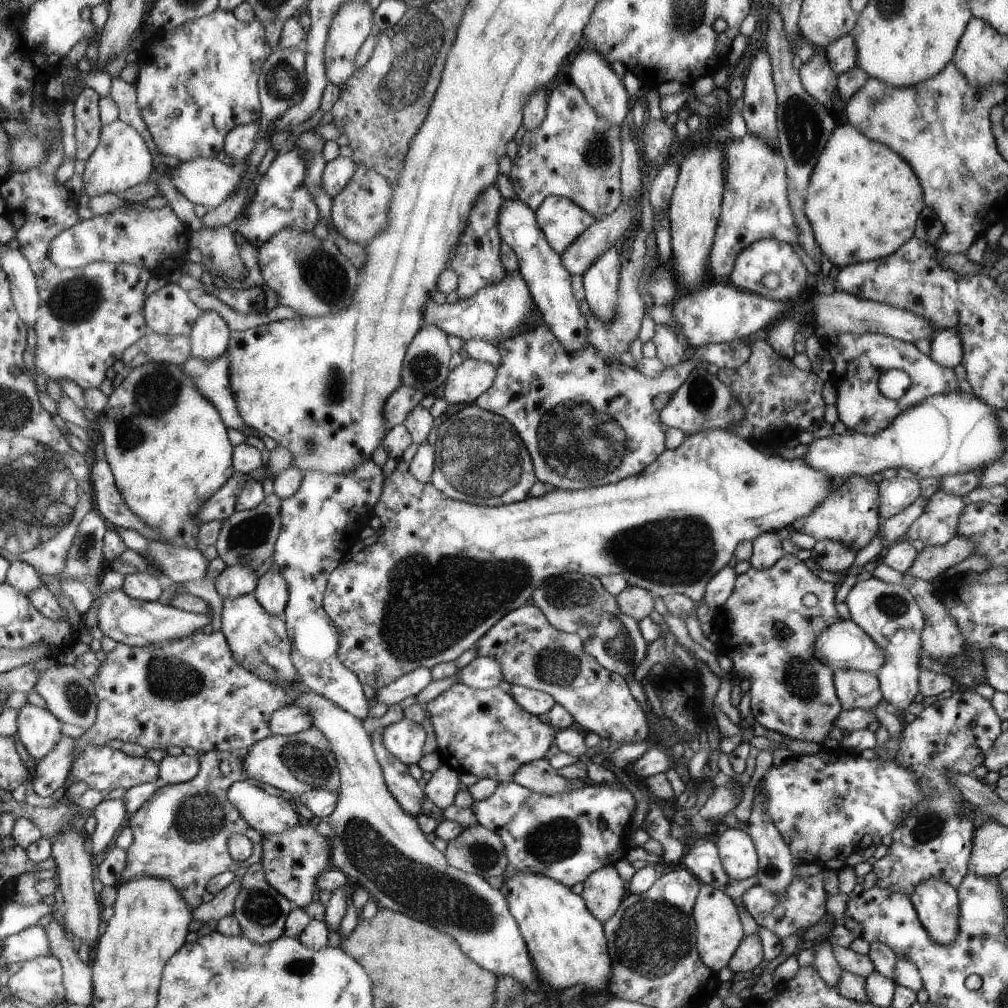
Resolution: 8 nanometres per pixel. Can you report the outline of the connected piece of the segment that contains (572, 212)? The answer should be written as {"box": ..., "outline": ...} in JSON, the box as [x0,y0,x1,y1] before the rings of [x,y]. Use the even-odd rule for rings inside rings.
{"box":[536,195,597,254],"outline":[[[555,195],[547,197],[536,214],[545,238],[558,254],[564,254],[568,246],[597,222],[576,202]]]}

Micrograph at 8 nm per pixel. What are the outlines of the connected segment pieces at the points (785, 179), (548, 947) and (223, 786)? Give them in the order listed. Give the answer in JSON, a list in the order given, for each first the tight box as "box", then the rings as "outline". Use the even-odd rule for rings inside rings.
[{"box":[709,132,800,280],"outline":[[[746,132],[740,140],[732,138],[727,141],[726,182],[726,201],[709,256],[711,275],[717,280],[729,279],[738,254],[755,241],[774,238],[778,242],[800,245],[797,216],[790,203],[789,171],[786,170],[786,160],[778,142],[768,146],[750,132]]]},{"box":[499,870,613,997],"outline":[[[528,870],[508,874],[506,871],[503,877],[504,884],[499,891],[508,900],[509,910],[525,936],[538,976],[553,992],[563,992],[566,988],[584,984],[584,991],[588,994],[596,997],[606,995],[603,991],[613,974],[613,962],[603,923],[590,914],[585,899],[576,896],[570,886],[564,886],[544,874],[530,874]]]},{"box":[120,746,264,910],"outline":[[[246,746],[230,750],[230,752],[214,750],[201,754],[199,774],[196,774],[189,782],[163,784],[134,815],[128,817],[127,824],[133,832],[134,841],[127,850],[128,864],[120,878],[120,884],[128,882],[132,878],[140,878],[140,876],[166,878],[166,880],[174,882],[174,886],[180,890],[180,894],[186,898],[186,902],[194,910],[203,903],[202,896],[206,891],[206,886],[214,877],[224,872],[235,873],[239,868],[248,869],[262,859],[264,836],[246,822],[237,806],[230,803],[229,800],[229,789],[234,782],[251,780],[245,768],[245,760],[249,752],[250,747]],[[232,834],[246,836],[253,843],[253,852],[246,860],[236,862],[230,856],[228,838]]]}]

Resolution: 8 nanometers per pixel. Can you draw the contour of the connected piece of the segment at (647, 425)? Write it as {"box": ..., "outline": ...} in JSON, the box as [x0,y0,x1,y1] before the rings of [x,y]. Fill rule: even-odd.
{"box":[474,323,718,490],"outline":[[[545,323],[530,332],[508,338],[497,346],[502,354],[502,362],[496,367],[497,378],[494,385],[474,404],[484,411],[508,419],[520,432],[526,447],[529,448],[537,481],[563,490],[608,485],[644,472],[667,450],[664,448],[661,416],[658,416],[656,410],[652,410],[654,396],[662,393],[672,395],[676,392],[699,362],[708,362],[718,367],[718,344],[712,342],[698,346],[680,364],[666,367],[660,376],[647,378],[635,368],[629,368],[621,362],[616,362],[614,358],[598,354],[598,350],[591,345],[576,354],[566,352],[554,336],[553,330]]]}

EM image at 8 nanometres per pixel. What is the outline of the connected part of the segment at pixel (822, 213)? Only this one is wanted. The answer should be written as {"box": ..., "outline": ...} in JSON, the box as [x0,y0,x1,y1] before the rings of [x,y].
{"box":[805,120,926,271],"outline":[[[840,120],[832,132],[809,179],[805,197],[805,216],[812,228],[814,239],[834,267],[834,271],[856,264],[887,258],[897,253],[910,238],[915,237],[916,222],[926,207],[925,188],[917,172],[887,145],[867,138],[864,132]]]}

